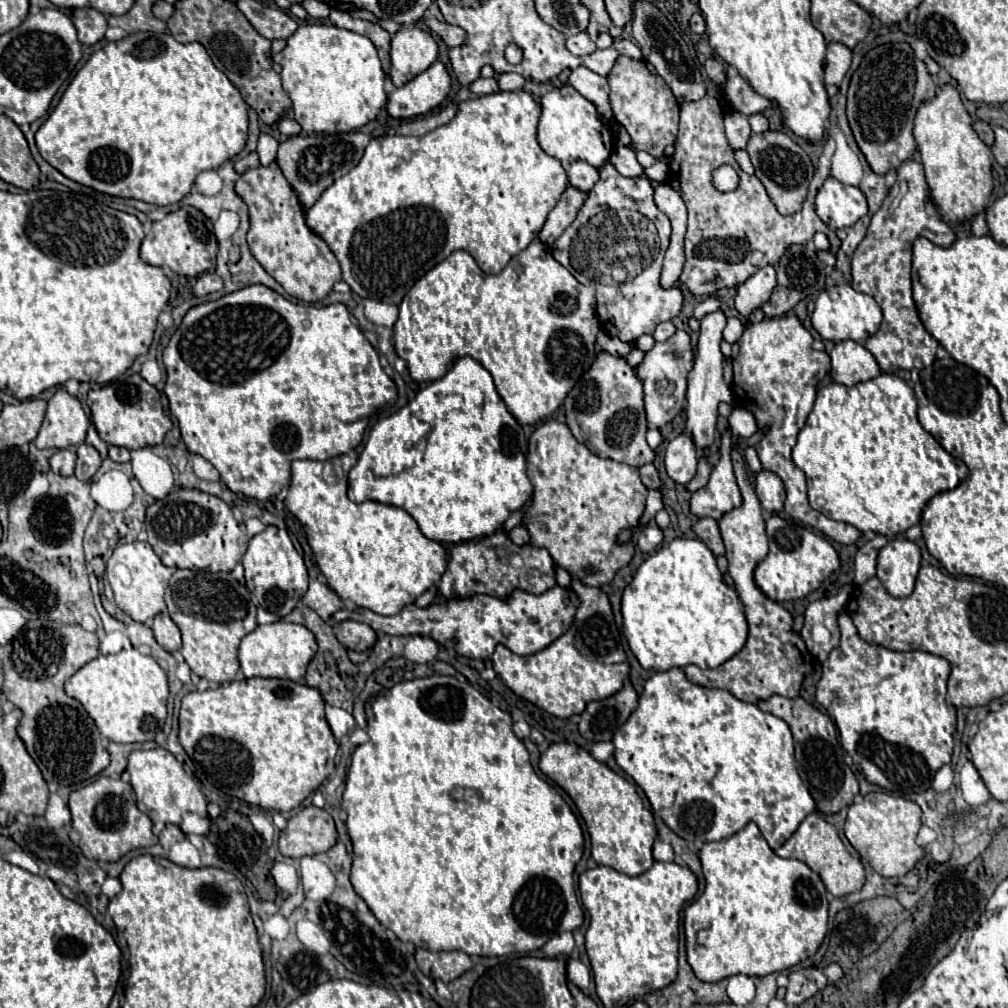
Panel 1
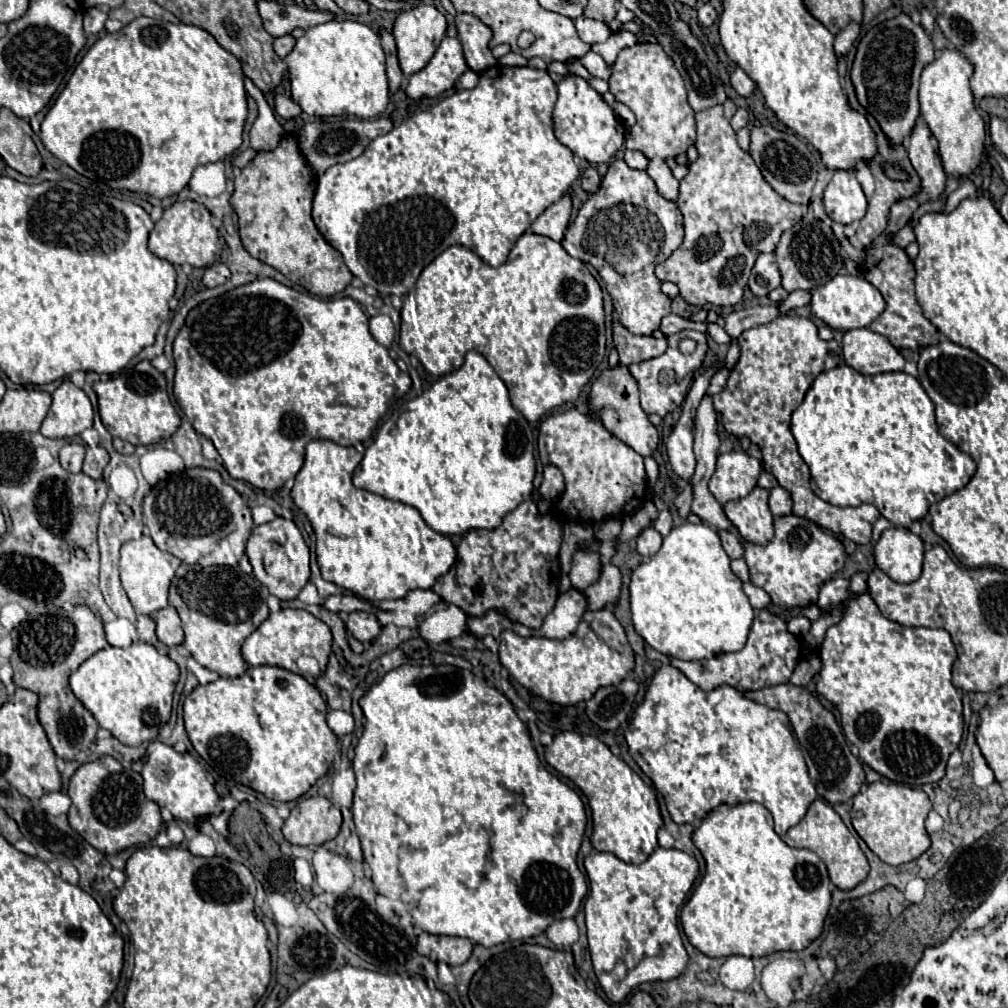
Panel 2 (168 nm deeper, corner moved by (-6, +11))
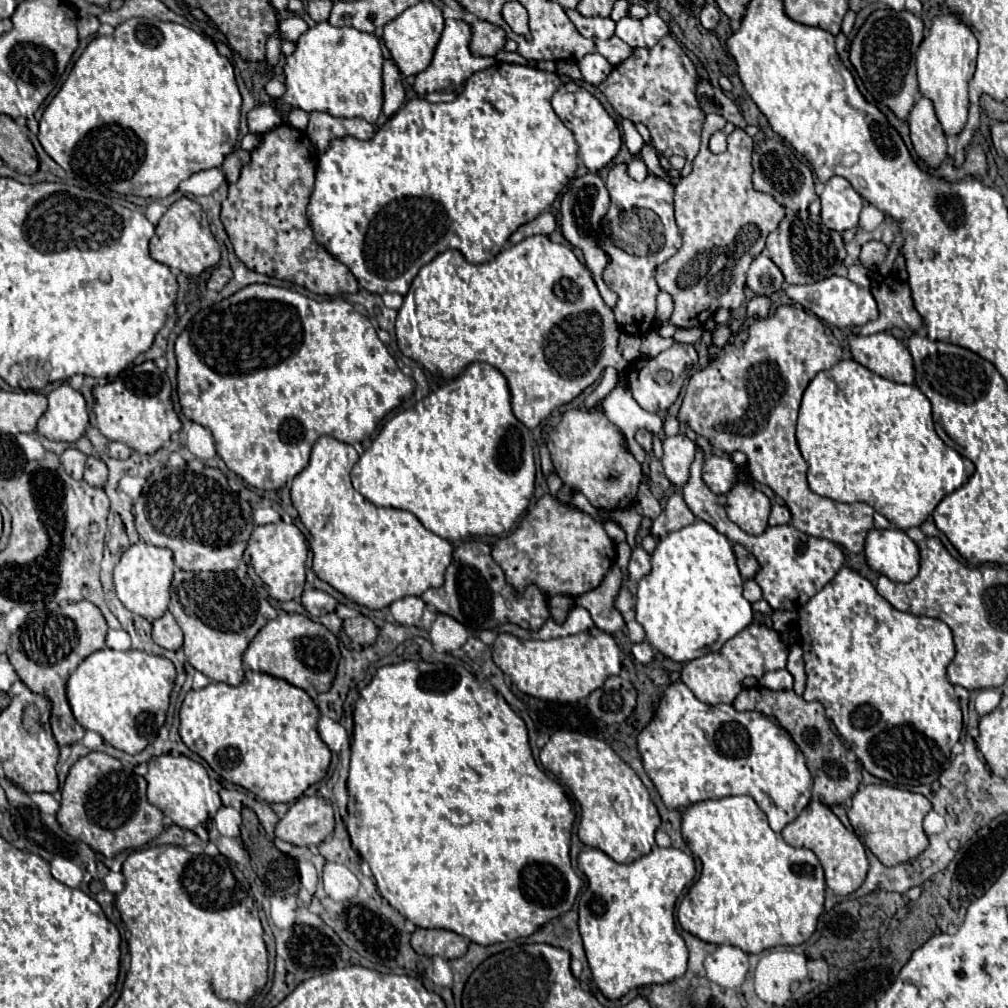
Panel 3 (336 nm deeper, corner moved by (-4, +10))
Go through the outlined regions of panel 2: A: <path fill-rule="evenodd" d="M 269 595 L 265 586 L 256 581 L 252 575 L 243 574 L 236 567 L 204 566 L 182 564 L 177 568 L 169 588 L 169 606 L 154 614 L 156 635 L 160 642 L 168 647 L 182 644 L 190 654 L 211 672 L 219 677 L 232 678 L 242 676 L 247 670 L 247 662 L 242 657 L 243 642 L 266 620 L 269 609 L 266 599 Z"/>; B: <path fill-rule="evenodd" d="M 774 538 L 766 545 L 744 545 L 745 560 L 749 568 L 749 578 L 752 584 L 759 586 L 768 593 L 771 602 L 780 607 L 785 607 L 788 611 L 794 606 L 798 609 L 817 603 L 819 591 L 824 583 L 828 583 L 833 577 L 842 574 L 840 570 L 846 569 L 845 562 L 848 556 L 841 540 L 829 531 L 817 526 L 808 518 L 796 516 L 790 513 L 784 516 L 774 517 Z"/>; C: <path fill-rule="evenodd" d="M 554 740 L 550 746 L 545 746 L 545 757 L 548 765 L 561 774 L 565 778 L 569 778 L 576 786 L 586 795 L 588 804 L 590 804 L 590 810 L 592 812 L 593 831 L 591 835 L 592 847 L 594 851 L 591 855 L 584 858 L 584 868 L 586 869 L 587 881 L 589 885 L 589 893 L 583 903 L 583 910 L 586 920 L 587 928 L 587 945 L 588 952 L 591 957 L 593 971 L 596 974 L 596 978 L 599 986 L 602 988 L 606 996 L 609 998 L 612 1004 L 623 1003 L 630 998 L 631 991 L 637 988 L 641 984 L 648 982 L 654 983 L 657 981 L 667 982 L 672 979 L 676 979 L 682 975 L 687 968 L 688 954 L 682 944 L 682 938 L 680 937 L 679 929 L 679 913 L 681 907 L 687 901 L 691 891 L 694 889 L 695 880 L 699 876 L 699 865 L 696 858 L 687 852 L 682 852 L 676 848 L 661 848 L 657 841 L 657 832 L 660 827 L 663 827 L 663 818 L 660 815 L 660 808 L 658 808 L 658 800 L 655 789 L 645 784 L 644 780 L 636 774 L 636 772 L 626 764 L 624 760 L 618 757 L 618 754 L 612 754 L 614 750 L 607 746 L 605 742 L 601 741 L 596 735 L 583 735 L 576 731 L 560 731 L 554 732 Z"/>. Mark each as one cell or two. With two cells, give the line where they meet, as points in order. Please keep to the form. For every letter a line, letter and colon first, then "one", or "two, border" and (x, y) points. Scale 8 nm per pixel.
A: two, border (169, 605), (173, 606), (181, 620), (184, 640)
B: one
C: two, border (658, 847), (639, 863), (627, 863), (613, 853), (594, 850)

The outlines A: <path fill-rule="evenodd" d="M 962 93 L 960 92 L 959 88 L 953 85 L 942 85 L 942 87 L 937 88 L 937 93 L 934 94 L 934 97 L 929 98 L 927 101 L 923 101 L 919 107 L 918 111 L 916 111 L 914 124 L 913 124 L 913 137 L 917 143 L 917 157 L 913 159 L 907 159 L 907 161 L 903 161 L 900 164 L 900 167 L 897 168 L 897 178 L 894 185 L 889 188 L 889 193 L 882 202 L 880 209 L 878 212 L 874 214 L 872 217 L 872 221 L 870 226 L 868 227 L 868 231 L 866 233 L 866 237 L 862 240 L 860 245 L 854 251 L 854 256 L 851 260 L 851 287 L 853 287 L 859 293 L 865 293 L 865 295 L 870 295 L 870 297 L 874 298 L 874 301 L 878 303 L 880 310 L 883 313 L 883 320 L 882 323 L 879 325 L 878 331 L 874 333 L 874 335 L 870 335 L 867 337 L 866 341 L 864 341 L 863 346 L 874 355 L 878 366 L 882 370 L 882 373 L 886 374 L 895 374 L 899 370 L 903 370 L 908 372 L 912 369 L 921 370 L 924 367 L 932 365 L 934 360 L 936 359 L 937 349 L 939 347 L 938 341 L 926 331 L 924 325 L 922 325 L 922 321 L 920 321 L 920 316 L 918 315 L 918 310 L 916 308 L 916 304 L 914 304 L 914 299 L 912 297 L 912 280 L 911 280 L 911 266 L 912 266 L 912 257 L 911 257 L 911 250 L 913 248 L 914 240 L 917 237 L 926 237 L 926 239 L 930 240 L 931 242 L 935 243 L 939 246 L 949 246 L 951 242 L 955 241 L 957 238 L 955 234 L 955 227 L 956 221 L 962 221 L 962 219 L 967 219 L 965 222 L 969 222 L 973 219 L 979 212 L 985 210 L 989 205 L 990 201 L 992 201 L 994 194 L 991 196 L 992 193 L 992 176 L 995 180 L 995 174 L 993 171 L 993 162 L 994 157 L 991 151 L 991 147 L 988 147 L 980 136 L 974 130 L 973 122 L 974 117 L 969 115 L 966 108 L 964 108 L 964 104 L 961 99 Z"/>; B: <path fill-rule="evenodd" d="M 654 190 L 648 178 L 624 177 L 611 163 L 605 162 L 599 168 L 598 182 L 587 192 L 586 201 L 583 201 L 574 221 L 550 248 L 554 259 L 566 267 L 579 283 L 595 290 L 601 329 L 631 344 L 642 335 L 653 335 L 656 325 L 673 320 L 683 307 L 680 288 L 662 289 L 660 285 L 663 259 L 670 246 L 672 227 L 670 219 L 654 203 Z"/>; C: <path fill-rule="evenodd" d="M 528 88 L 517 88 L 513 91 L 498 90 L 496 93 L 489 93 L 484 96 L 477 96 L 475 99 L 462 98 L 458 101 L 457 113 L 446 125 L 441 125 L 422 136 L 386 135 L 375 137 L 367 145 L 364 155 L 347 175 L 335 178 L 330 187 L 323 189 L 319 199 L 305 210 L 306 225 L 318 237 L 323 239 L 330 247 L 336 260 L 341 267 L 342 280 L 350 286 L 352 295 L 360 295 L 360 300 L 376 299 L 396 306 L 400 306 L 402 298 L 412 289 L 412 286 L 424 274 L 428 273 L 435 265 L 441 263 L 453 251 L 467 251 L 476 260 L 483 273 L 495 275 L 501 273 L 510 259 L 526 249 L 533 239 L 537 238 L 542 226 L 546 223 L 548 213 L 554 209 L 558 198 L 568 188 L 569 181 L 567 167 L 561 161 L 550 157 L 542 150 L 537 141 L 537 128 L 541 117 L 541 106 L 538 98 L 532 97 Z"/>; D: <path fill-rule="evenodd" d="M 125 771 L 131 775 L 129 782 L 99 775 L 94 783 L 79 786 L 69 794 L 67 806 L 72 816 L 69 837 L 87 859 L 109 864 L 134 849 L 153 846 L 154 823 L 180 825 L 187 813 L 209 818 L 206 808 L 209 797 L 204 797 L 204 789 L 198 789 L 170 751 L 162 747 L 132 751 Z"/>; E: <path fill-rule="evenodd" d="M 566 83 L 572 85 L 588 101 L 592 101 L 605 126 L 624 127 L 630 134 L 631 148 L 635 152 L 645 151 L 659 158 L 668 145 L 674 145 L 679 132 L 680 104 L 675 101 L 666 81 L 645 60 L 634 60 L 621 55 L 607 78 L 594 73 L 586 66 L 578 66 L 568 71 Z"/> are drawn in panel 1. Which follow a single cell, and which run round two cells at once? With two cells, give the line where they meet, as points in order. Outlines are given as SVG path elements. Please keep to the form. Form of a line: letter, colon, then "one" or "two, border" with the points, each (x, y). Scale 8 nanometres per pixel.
A: two, border (919, 156), (925, 181), (937, 210), (944, 220), (954, 225)
B: one
C: one
D: two, border (129, 782), (133, 789), (136, 805), (153, 823)
E: two, border (607, 78), (609, 106), (614, 123)

